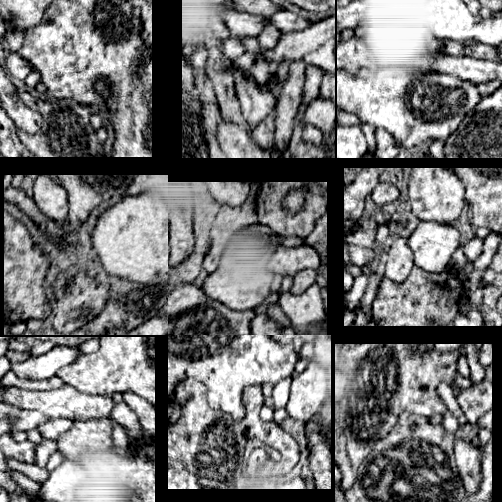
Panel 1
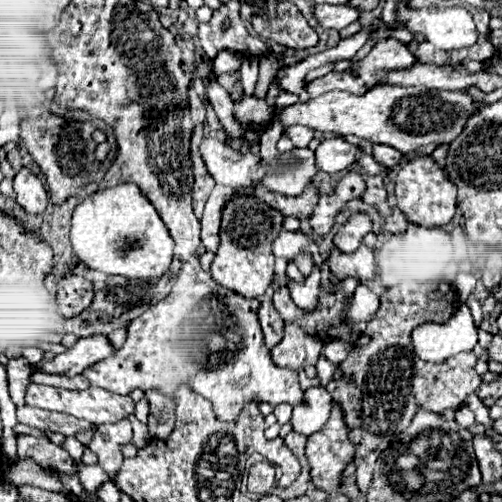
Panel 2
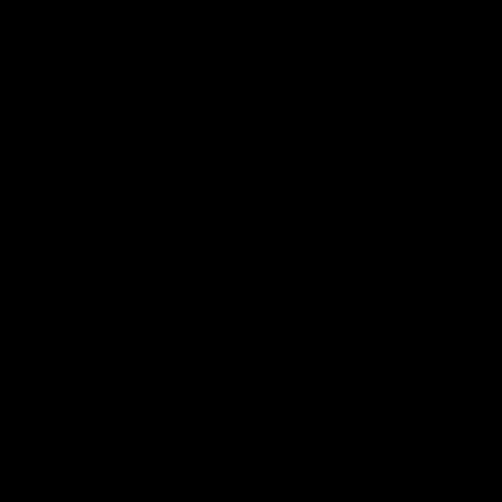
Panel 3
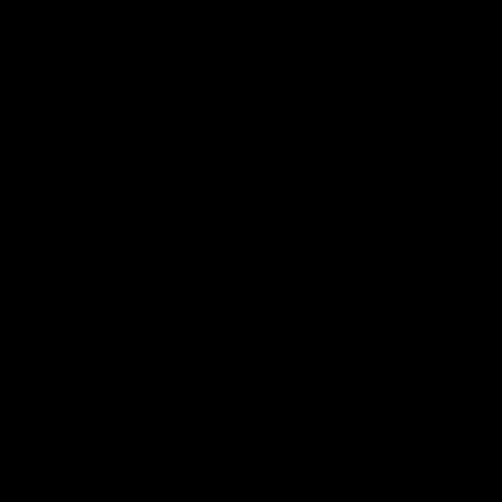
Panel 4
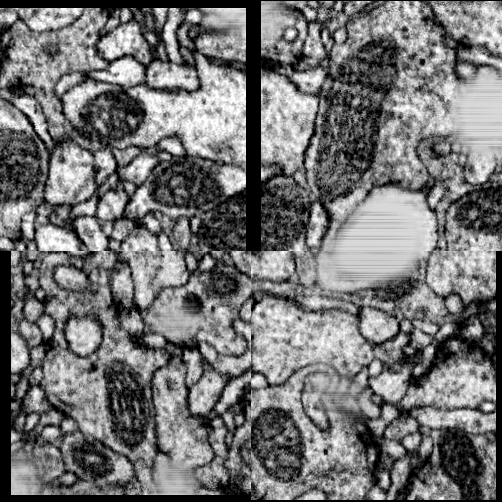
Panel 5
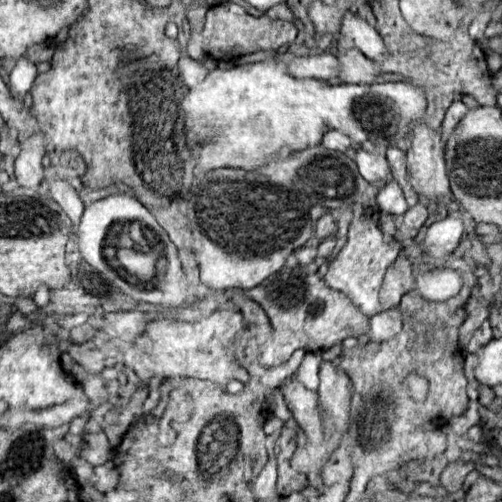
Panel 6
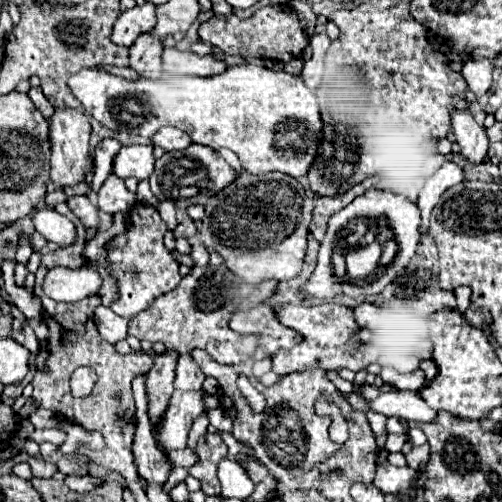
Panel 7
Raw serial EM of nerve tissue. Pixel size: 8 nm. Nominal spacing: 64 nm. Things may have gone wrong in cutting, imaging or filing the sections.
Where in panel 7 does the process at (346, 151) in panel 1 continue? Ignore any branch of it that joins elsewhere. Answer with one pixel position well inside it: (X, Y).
(136, 161)

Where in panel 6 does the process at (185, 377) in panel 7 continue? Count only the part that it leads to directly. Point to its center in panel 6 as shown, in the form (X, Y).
(307, 374)

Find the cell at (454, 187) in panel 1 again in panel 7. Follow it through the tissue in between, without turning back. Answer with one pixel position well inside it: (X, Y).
(69, 132)

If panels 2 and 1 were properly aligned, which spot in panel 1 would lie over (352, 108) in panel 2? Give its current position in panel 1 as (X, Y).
(364, 83)

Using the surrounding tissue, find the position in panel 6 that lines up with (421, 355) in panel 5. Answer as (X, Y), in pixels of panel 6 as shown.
(72, 351)

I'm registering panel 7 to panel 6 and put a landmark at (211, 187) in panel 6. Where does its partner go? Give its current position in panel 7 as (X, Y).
(285, 190)

